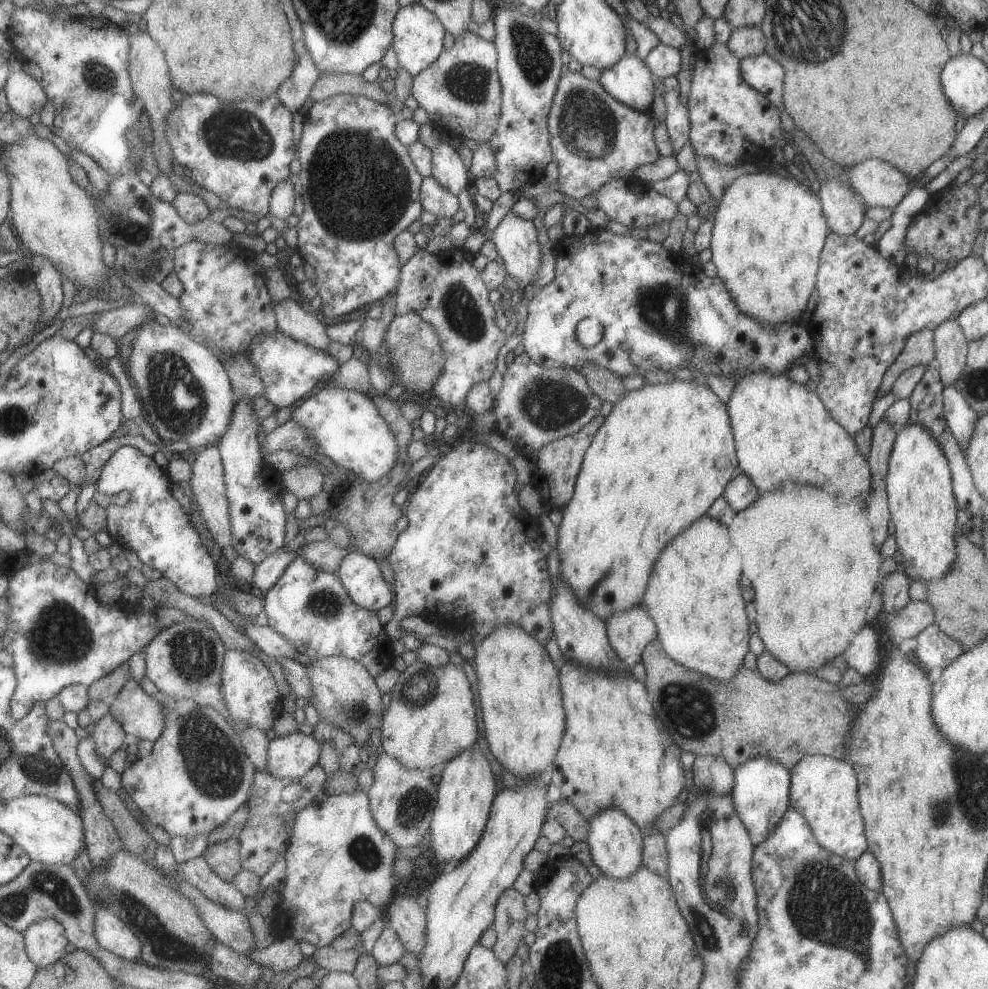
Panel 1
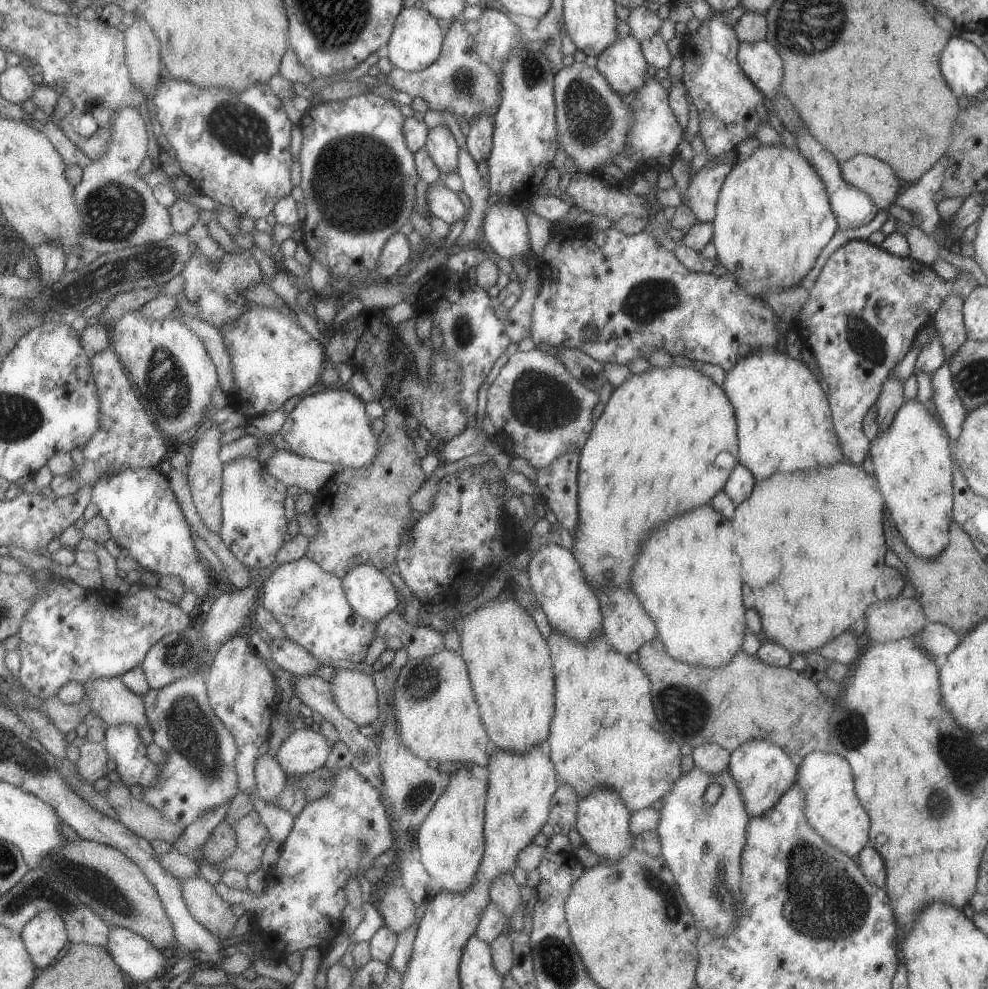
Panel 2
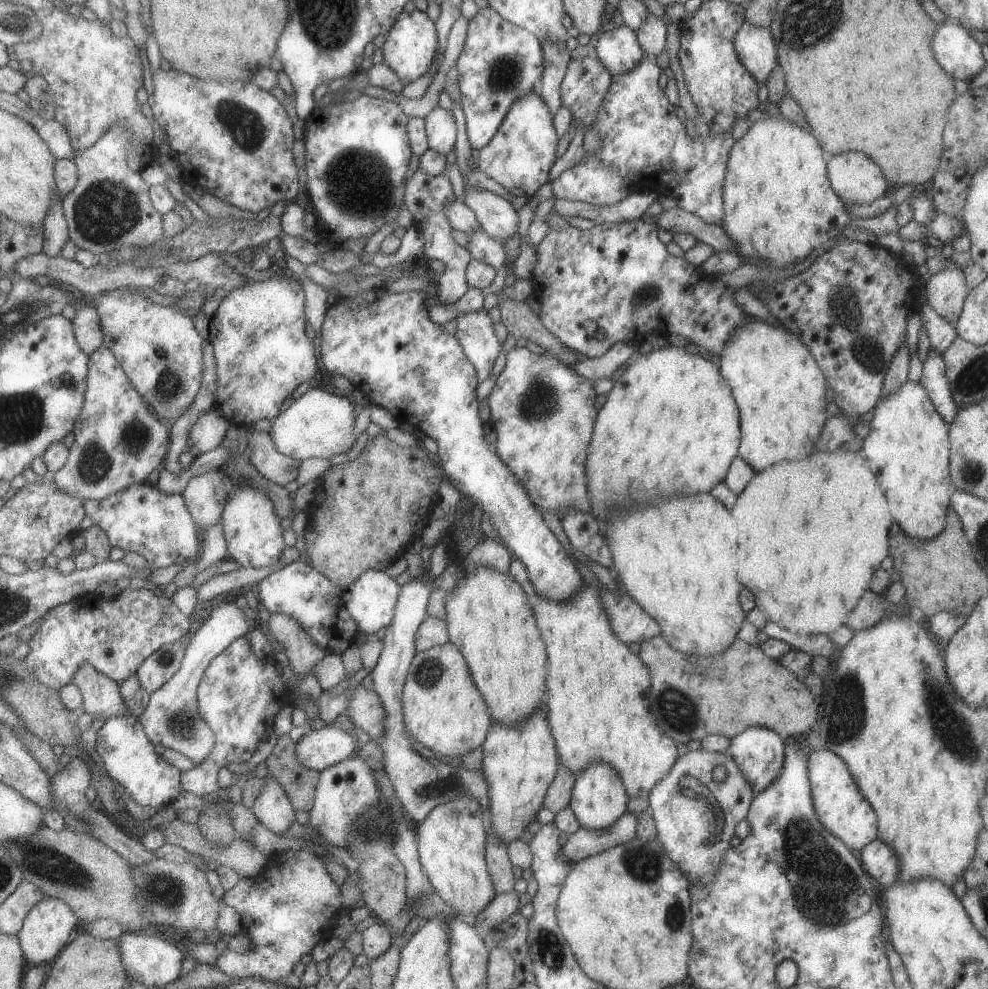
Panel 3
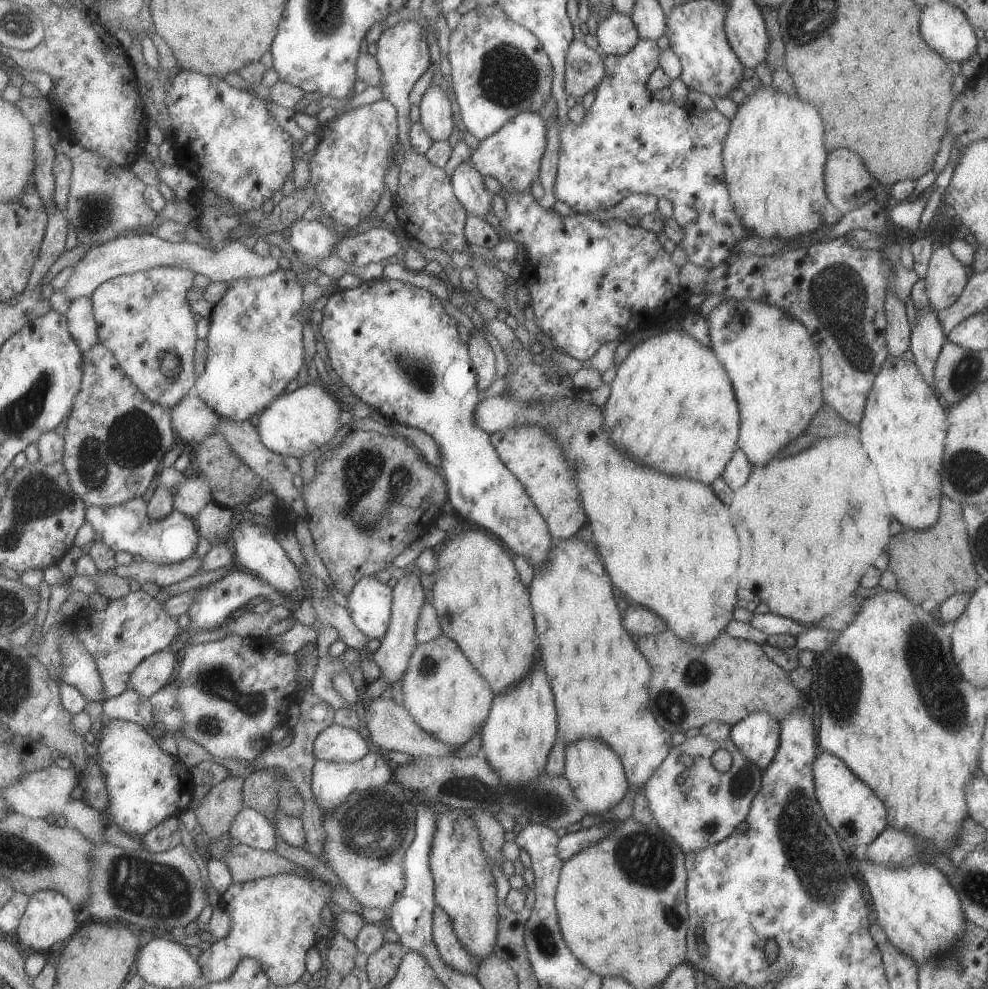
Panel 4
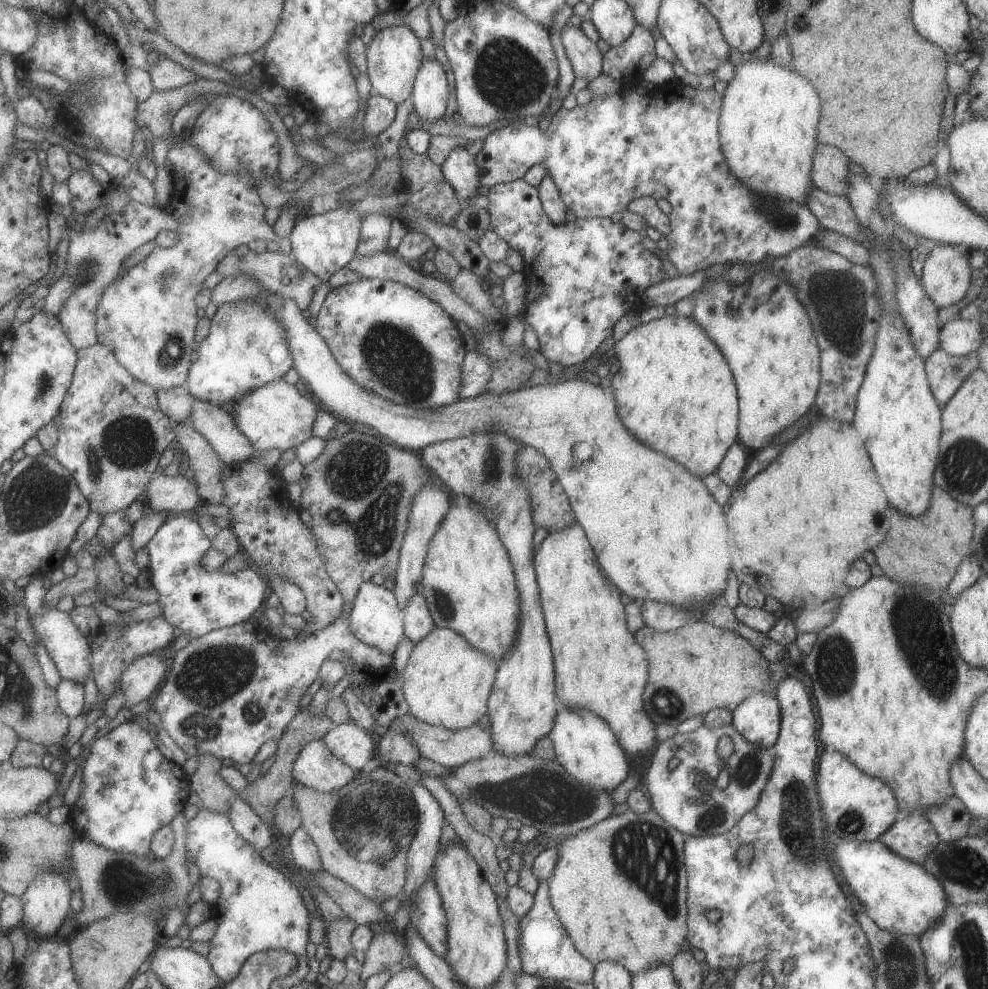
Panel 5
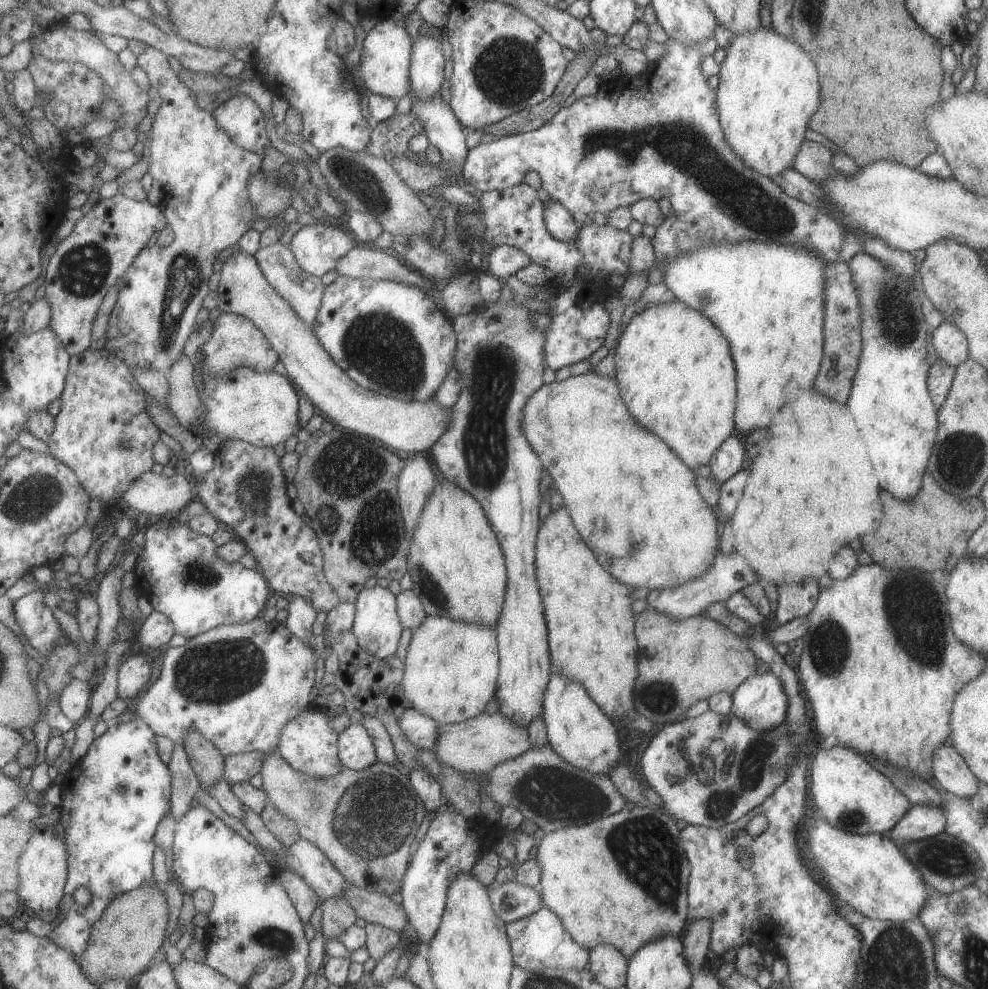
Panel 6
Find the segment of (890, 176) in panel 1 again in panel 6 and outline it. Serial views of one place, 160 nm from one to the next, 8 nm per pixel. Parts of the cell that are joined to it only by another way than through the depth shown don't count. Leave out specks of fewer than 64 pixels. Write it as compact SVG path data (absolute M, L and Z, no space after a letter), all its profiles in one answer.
M804 140L794 156L792 168L806 179L822 183L835 174L833 154L820 143Z

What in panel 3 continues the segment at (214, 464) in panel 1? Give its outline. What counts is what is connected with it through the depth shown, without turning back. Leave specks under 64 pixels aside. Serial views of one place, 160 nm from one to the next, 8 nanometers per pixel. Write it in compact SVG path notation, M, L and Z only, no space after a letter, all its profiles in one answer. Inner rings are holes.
M211 408L209 412L197 414L197 420L191 424L188 438L198 451L211 451L221 445L230 424L216 408ZM210 469L193 476L181 494L191 519L202 529L220 520L227 492L226 478L221 470Z

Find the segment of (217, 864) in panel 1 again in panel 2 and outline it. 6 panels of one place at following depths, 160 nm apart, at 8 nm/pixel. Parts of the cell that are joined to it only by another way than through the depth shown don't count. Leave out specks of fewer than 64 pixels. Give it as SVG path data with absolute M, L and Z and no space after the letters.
M220 821L207 836L202 847L202 857L207 862L221 862L236 848L236 835L232 825L227 821Z

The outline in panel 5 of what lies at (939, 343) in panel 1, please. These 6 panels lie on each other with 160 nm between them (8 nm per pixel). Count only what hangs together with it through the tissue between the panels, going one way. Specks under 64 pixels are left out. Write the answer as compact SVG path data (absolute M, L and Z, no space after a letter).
M938 244L925 258L920 282L929 300L939 310L964 297L970 286L971 272L964 249Z

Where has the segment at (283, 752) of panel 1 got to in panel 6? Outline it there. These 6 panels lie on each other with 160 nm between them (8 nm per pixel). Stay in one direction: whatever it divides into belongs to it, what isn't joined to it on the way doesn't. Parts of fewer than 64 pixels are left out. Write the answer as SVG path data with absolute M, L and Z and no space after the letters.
M359 723L349 724L336 734L335 749L341 766L354 771L363 770L377 761L373 743Z

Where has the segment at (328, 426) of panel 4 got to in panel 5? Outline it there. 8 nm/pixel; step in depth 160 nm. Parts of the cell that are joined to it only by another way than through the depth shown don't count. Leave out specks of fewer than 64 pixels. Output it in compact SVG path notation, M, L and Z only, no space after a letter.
M277 378L249 390L247 394L241 394L241 398L237 398L237 402L227 409L237 426L237 432L243 434L253 446L255 454L259 454L270 449L283 453L302 444L311 437L311 424L322 408L313 397L303 396L295 386L284 382L283 378Z

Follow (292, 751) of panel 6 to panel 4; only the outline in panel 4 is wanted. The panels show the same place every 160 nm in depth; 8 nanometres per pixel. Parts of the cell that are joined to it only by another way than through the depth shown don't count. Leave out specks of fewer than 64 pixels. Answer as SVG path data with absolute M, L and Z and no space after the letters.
M372 748L370 753L355 763L328 762L315 759L311 770L310 786L313 798L319 804L319 809L322 812L329 812L329 810L337 808L355 790L370 790L383 786L383 783L386 783L388 779L387 763L388 760L383 758L383 752L376 748Z

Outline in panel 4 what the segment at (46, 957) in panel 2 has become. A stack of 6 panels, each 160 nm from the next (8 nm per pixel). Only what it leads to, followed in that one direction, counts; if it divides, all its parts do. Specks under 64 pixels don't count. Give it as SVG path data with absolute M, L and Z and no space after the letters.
M37 890L28 898L25 911L21 914L17 926L14 943L26 952L43 952L48 954L53 945L59 942L65 943L79 924L75 920L76 909L69 903L69 900L53 890Z

